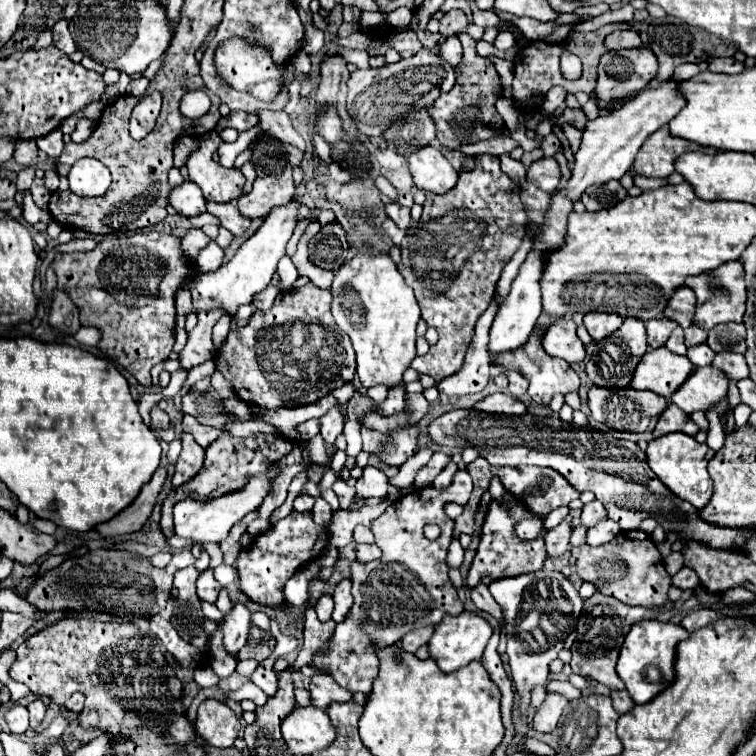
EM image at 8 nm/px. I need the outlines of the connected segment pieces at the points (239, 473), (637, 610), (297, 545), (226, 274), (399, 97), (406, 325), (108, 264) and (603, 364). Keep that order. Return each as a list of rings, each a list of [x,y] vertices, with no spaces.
[[[223,433],[211,447],[207,447],[205,451],[205,465],[201,467],[199,475],[195,475],[195,479],[187,481],[183,487],[173,489],[167,499],[163,501],[163,509],[161,509],[161,531],[165,533],[165,537],[173,537],[173,507],[175,503],[191,497],[191,499],[213,499],[219,495],[225,495],[227,491],[237,491],[239,487],[243,487],[243,483],[247,483],[249,475],[255,475],[259,471],[265,471],[273,461],[279,461],[281,457],[285,457],[291,451],[291,443],[279,435],[251,435],[247,439],[235,439],[229,433]]]
[[[597,593],[595,597],[591,597],[587,601],[585,613],[581,615],[579,625],[577,625],[579,641],[571,647],[573,673],[577,673],[581,677],[589,677],[597,683],[603,683],[609,689],[625,689],[625,683],[619,679],[619,675],[615,671],[615,663],[619,659],[619,649],[623,645],[623,639],[629,633],[631,625],[645,621],[645,619],[663,619],[661,615],[663,613],[655,613],[655,611],[645,609],[645,607],[629,607],[613,597],[605,597],[605,595]]]
[[[289,513],[285,519],[271,525],[265,533],[257,535],[249,549],[241,551],[237,557],[239,589],[253,601],[271,609],[285,605],[283,587],[299,567],[321,557],[329,545],[329,531],[313,521],[311,513]]]
[[[291,201],[283,207],[275,207],[271,211],[271,215],[267,215],[267,219],[259,227],[259,231],[237,249],[235,257],[227,265],[223,265],[215,273],[201,273],[191,283],[193,309],[197,313],[221,309],[225,315],[231,315],[231,319],[233,319],[241,305],[251,305],[253,297],[269,285],[269,281],[277,269],[279,259],[285,255],[285,245],[291,239],[295,223],[297,223],[295,221],[297,209],[299,209],[299,203],[295,203],[295,201]]]
[[[421,49],[411,59],[401,59],[399,63],[385,65],[381,69],[357,69],[347,81],[347,111],[359,131],[367,137],[383,135],[383,131],[395,123],[399,117],[415,109],[429,107],[435,99],[447,93],[455,85],[455,71],[441,61],[435,51]]]
[[[355,253],[349,265],[343,265],[335,271],[335,281],[331,285],[333,293],[333,317],[335,323],[351,337],[355,353],[357,353],[357,377],[363,387],[373,385],[385,385],[387,389],[403,385],[403,373],[409,369],[411,361],[415,359],[415,327],[421,317],[419,305],[415,301],[415,295],[411,287],[405,283],[397,267],[393,265],[389,255],[375,255],[369,257],[365,253]]]
[[[137,233],[131,237],[113,237],[101,241],[93,251],[59,253],[53,261],[57,275],[57,287],[67,291],[75,307],[79,309],[79,321],[85,327],[101,331],[97,349],[115,359],[125,371],[129,371],[143,387],[151,385],[151,367],[165,361],[175,343],[175,295],[185,281],[191,279],[195,265],[181,249],[181,239],[169,233]]]
[[[625,319],[623,325],[611,333],[607,339],[595,343],[593,353],[587,361],[587,377],[597,385],[597,387],[609,387],[609,389],[621,389],[629,387],[631,377],[635,367],[639,365],[641,357],[647,351],[647,335],[645,335],[645,323],[639,319]]]

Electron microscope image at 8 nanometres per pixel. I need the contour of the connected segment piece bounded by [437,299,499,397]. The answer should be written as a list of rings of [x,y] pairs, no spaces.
[[[493,299],[491,305],[487,307],[487,311],[479,317],[463,369],[439,382],[437,384],[439,393],[449,395],[449,397],[463,397],[463,395],[479,393],[485,389],[485,385],[489,383],[489,377],[491,377],[491,371],[489,371],[491,361],[489,361],[489,353],[487,353],[489,329],[491,329],[493,317],[497,313],[497,307],[499,307],[499,303],[497,303],[497,299]]]

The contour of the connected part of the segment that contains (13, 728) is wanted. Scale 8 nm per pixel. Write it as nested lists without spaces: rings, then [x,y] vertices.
[[[15,705],[13,709],[9,709],[7,725],[9,725],[9,731],[13,735],[23,735],[29,729],[29,713],[27,713],[27,709],[21,707],[21,705]]]

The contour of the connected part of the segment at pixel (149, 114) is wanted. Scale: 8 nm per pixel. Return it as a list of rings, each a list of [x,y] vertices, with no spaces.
[[[159,93],[151,95],[153,99],[143,99],[135,105],[133,109],[133,115],[131,115],[131,137],[133,139],[143,139],[153,127],[155,127],[155,119],[159,115],[159,109],[161,109],[161,99]]]

